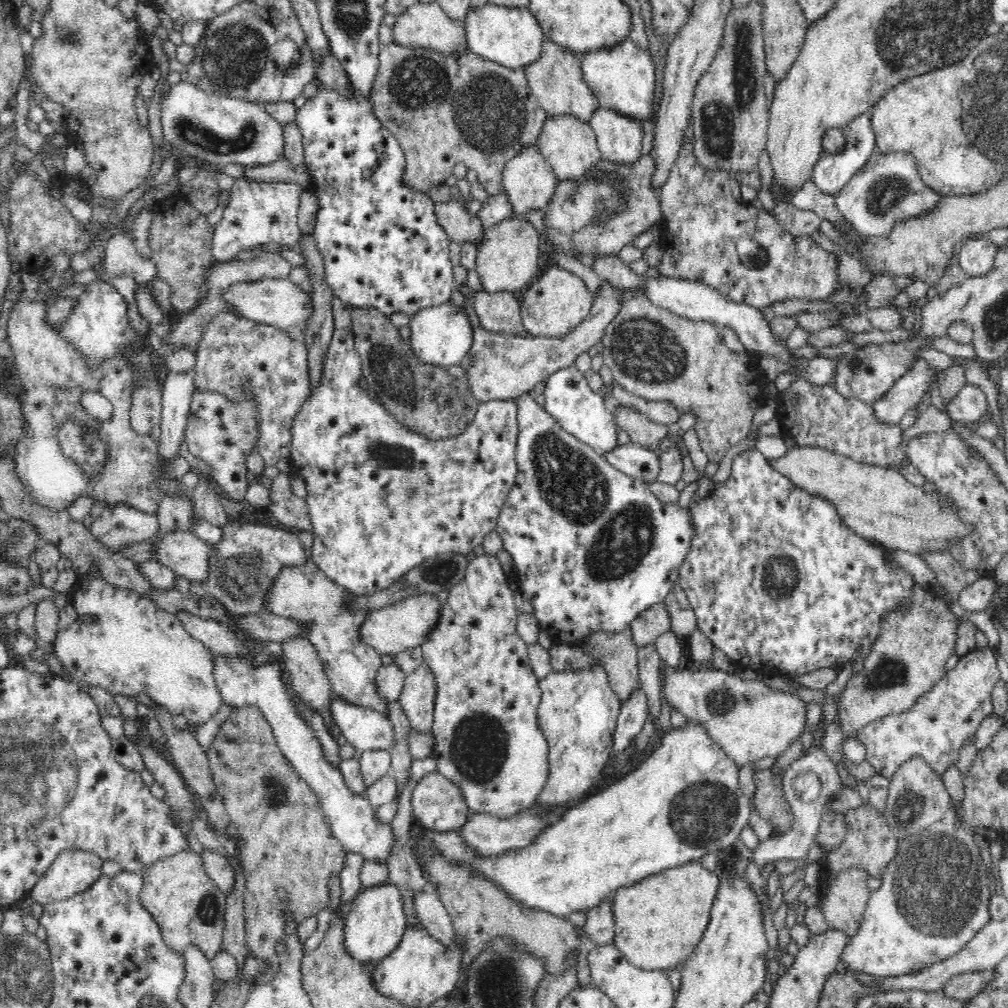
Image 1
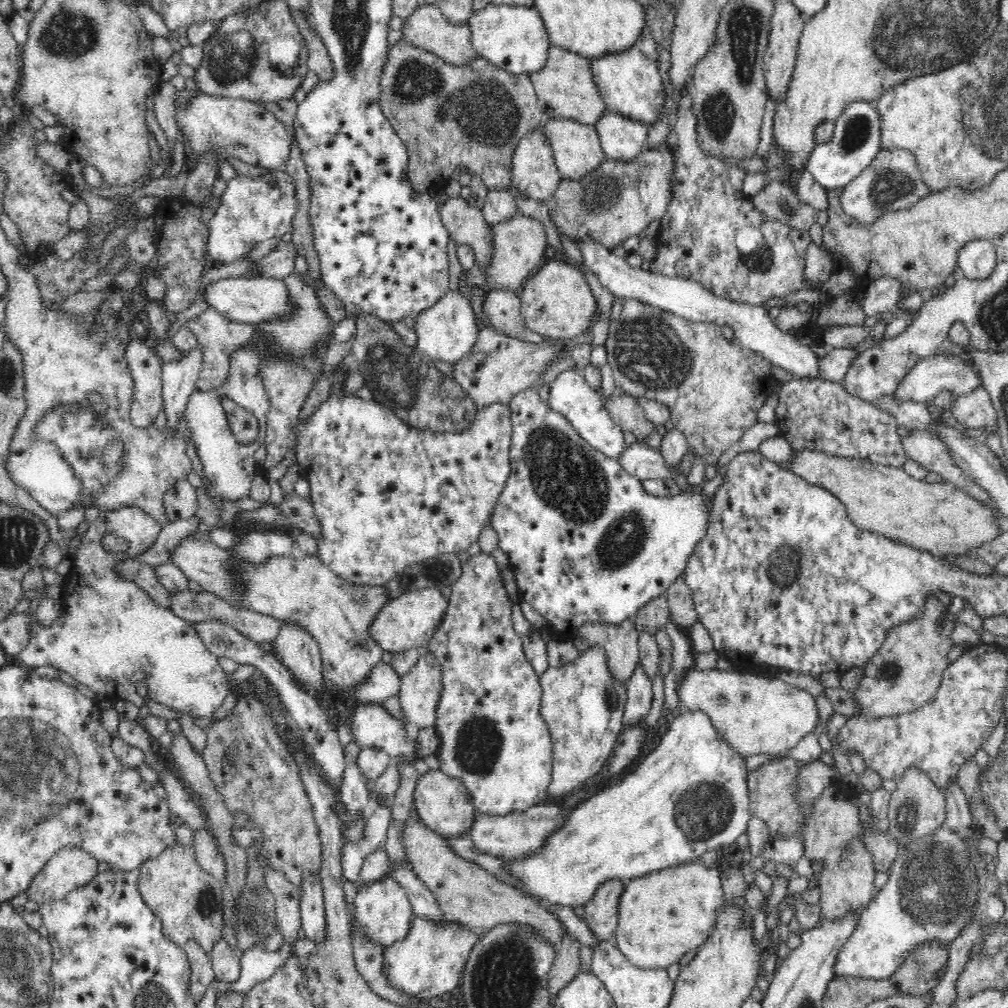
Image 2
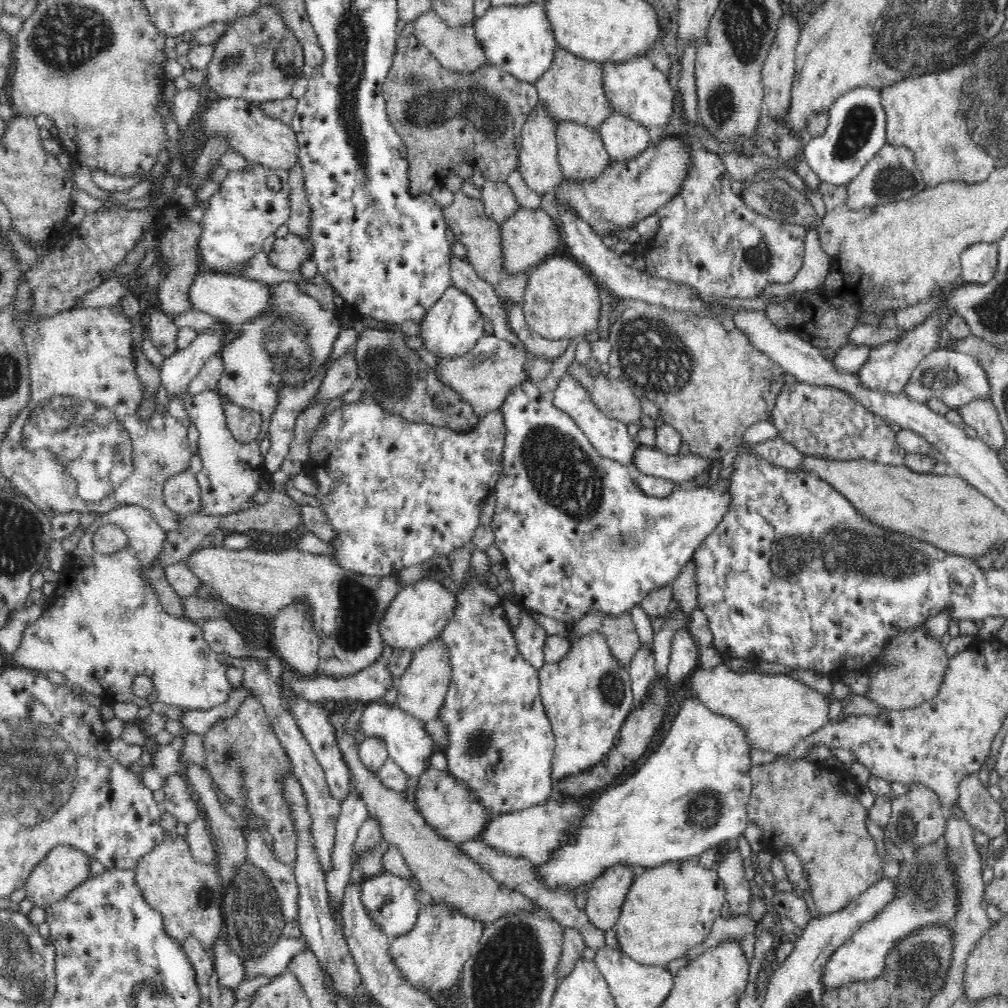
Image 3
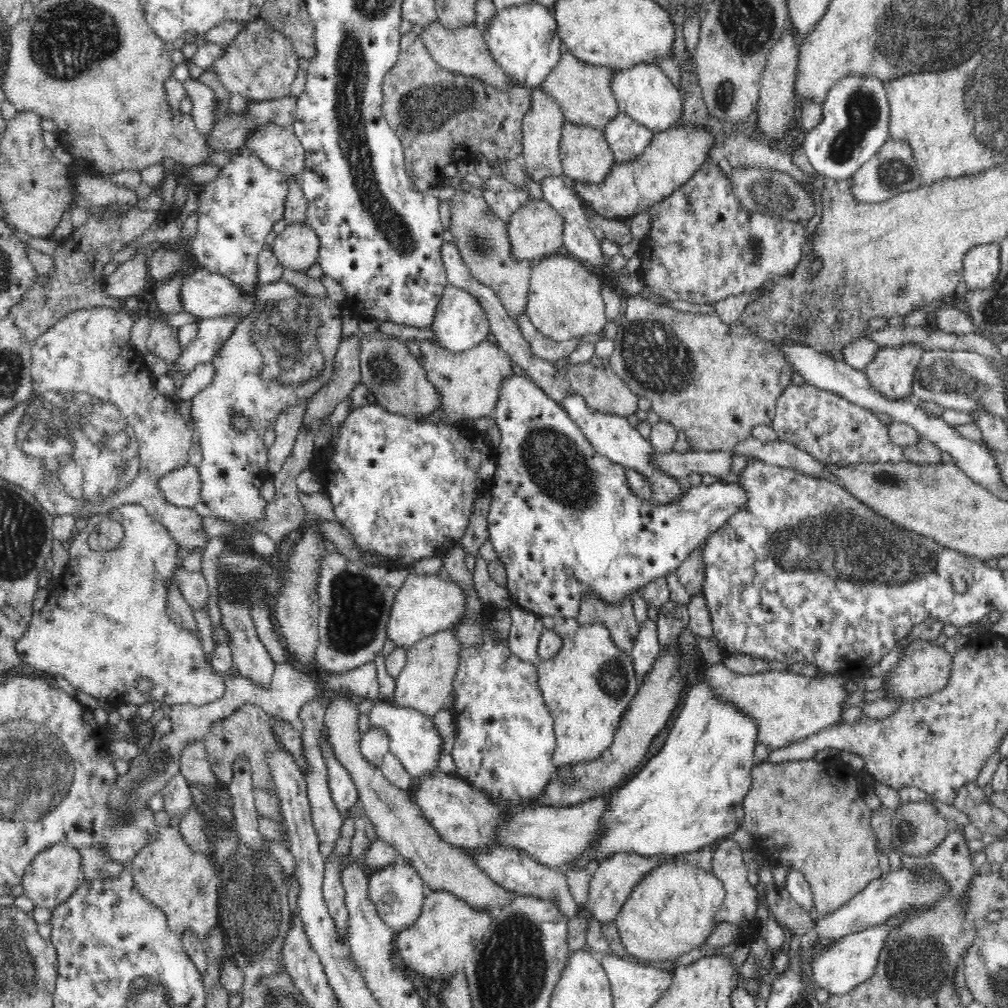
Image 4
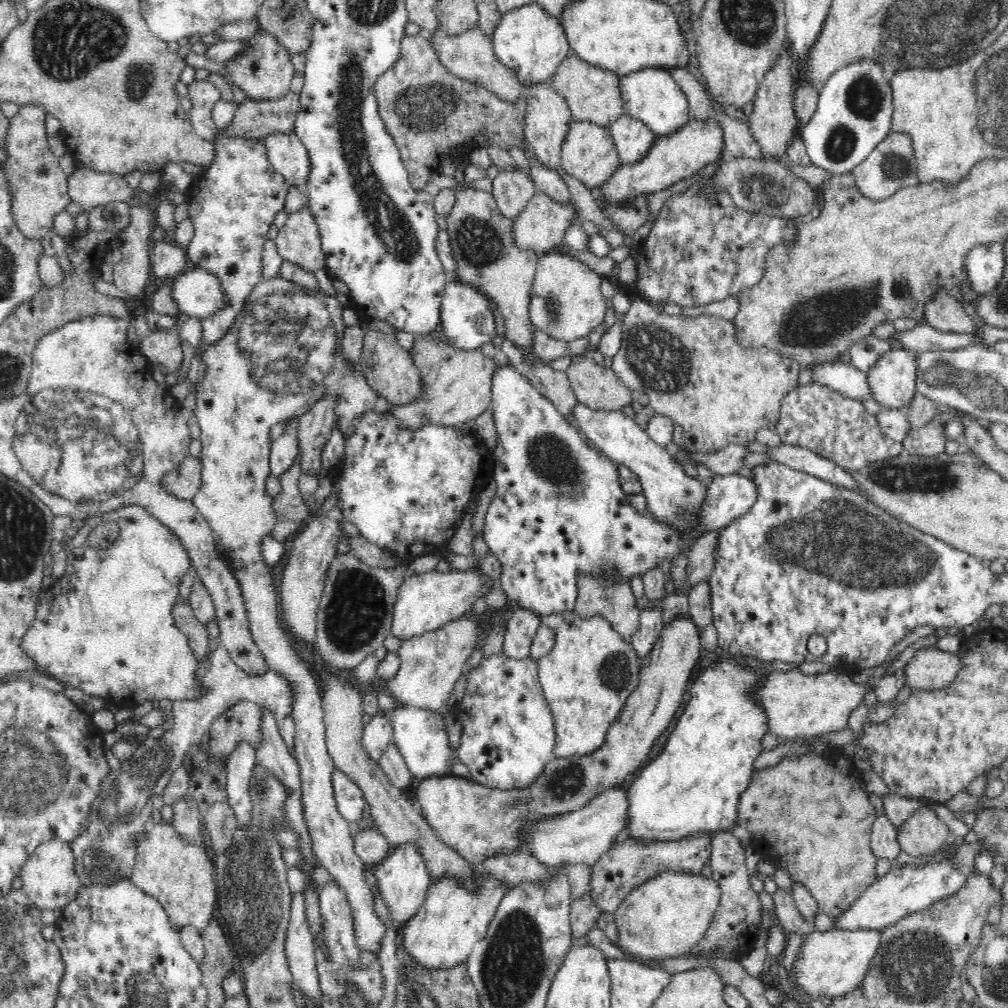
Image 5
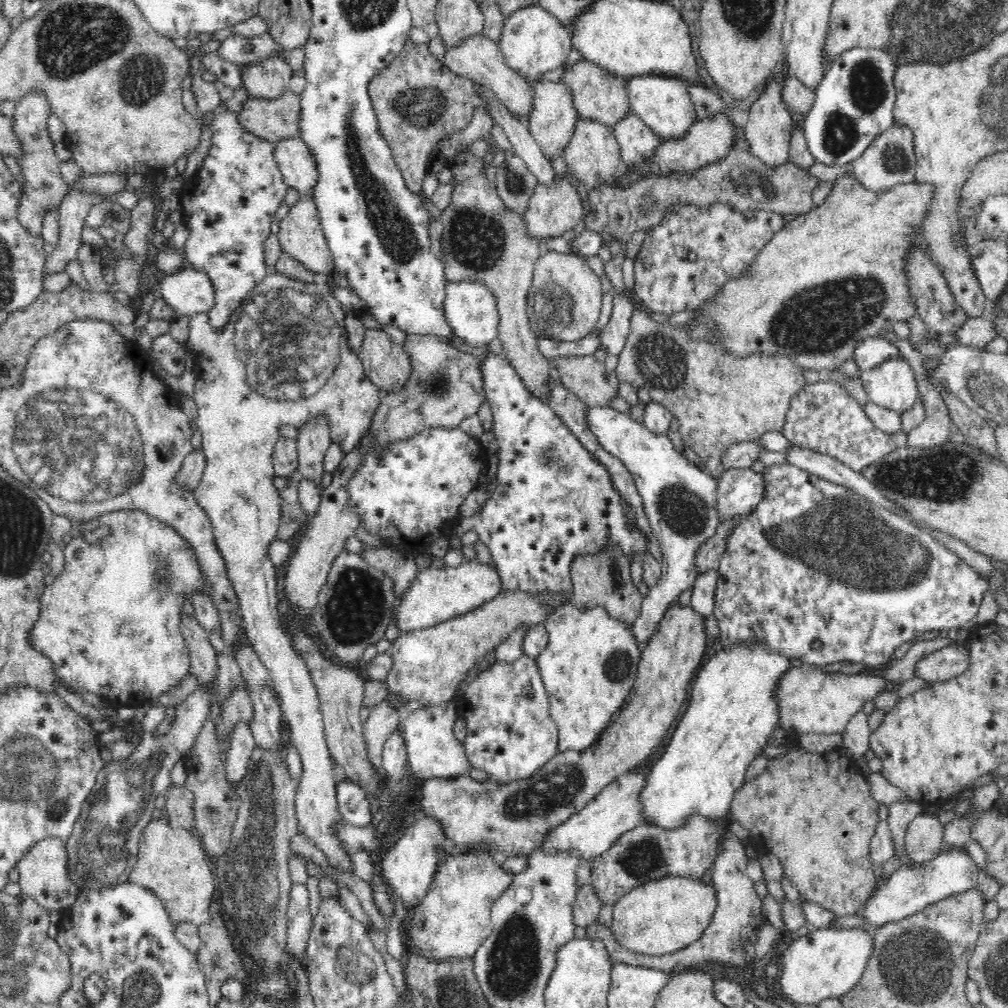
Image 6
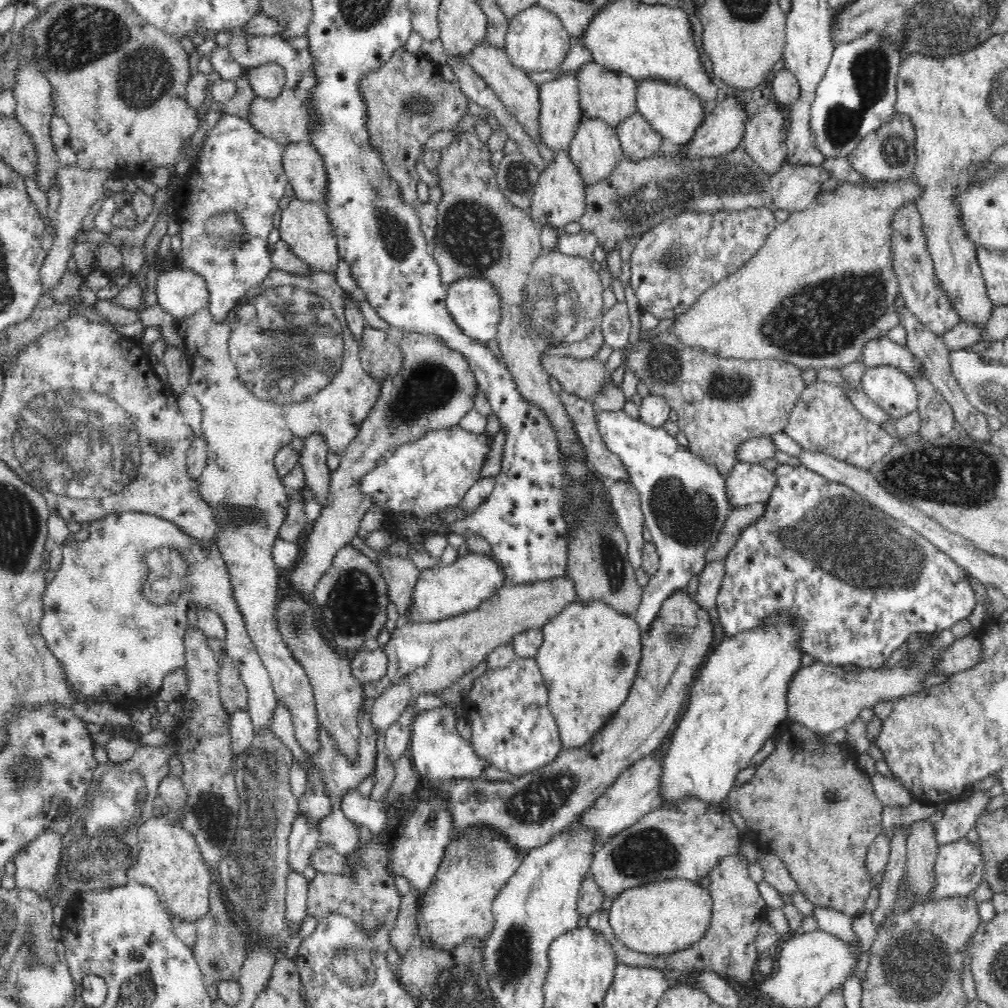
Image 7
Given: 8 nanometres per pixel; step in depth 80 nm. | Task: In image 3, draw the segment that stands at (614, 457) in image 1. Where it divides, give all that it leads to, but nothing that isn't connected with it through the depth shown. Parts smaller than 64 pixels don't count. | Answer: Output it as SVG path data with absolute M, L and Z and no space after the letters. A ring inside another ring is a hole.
M640 444L640 450L634 454L634 461L631 464L642 474L682 483L698 476L704 470L711 470L714 460L706 460L703 456L691 453L668 456L656 448Z

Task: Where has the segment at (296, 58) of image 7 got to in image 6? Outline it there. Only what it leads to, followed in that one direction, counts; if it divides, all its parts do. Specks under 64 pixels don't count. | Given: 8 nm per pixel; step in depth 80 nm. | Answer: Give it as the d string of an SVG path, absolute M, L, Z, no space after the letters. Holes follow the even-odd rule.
M268 33L260 37L233 35L220 44L217 52L220 58L240 67L256 64L266 57L283 56L286 61L289 57L282 45L276 43Z

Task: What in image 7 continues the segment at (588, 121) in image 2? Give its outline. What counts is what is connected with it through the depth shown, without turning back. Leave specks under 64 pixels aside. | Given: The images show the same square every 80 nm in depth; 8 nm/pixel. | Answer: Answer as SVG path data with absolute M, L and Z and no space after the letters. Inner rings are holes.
M594 62L582 66L577 72L579 72L579 103L582 107L583 119L598 118L616 127L625 118L637 112L636 84L638 82L629 75L608 71Z

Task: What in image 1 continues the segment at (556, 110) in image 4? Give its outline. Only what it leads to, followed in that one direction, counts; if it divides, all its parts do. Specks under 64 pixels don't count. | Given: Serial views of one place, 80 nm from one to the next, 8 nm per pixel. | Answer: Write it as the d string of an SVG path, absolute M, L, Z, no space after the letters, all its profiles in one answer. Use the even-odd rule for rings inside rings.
M532 142L528 146L524 146L515 158L507 162L503 170L504 193L511 202L514 216L522 216L528 210L544 209L546 204L552 200L557 183L558 178L551 166L547 165L538 142Z

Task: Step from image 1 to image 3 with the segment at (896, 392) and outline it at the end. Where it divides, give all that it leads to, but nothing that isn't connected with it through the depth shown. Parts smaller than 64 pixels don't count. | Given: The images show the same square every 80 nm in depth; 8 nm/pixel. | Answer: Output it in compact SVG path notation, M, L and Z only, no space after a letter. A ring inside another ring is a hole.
M941 347L925 356L912 371L911 378L903 392L911 399L927 403L938 397L946 406L957 409L967 405L972 399L980 398L991 402L987 372L981 367L980 360L970 354Z

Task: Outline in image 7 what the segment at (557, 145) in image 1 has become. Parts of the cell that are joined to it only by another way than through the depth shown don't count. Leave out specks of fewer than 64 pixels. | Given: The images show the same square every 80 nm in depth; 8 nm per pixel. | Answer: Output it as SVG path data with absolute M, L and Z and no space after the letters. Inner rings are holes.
M598 118L583 119L568 148L572 160L578 166L579 173L583 175L583 183L588 186L608 178L616 168L618 161L624 157L616 127Z

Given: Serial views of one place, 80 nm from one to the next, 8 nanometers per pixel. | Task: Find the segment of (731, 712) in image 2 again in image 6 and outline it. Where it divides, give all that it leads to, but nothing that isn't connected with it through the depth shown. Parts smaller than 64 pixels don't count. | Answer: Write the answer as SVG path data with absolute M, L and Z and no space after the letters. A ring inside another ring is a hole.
M796 667L788 670L779 678L775 699L779 702L779 726L793 732L803 734L834 734L843 733L848 722L868 700L874 699L879 692L892 690L894 693L899 686L893 686L883 676L858 676L854 669L854 676L844 676L844 670L832 674L822 672L822 669Z

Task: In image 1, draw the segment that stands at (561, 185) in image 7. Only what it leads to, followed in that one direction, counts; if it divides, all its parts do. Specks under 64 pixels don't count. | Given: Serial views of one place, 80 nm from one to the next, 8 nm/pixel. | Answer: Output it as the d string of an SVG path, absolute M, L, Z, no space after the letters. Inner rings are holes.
M513 216L483 230L484 240L478 249L475 270L482 281L483 292L521 293L538 272L540 233L523 216Z

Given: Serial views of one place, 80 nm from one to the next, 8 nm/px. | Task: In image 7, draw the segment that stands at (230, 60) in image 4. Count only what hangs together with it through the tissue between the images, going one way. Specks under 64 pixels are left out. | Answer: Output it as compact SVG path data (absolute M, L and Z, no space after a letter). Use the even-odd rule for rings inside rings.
M268 63L248 71L246 76L256 97L276 98L286 88L286 72L278 65Z

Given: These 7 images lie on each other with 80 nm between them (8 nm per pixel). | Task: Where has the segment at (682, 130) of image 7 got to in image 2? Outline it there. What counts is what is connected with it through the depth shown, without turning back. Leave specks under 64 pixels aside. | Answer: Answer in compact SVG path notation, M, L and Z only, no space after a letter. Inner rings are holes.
M638 48L624 50L620 54L590 59L592 75L595 76L596 87L603 98L607 111L640 121L651 127L660 119L666 102L666 90L662 76L658 73L659 64L644 56Z

